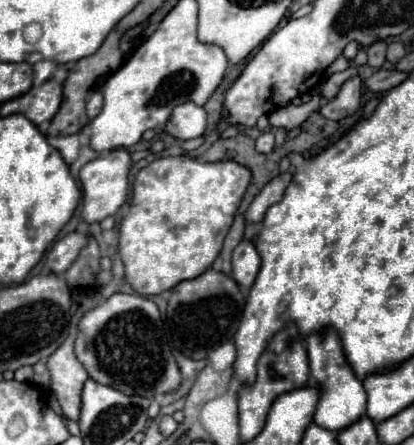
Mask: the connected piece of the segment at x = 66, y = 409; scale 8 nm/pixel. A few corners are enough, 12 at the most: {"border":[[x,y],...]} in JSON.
{"border":[[75,331],[47,359],[63,415],[77,421],[89,375],[73,353]]}

